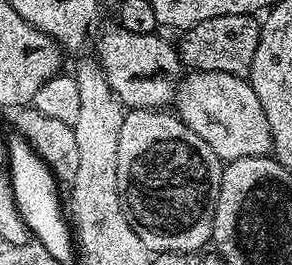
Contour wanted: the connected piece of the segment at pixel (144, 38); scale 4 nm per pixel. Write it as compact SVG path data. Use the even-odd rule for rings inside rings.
M121 27L106 29L98 41L96 60L106 73L112 91L127 110L157 109L169 106L184 76L177 48L157 32L134 34Z

